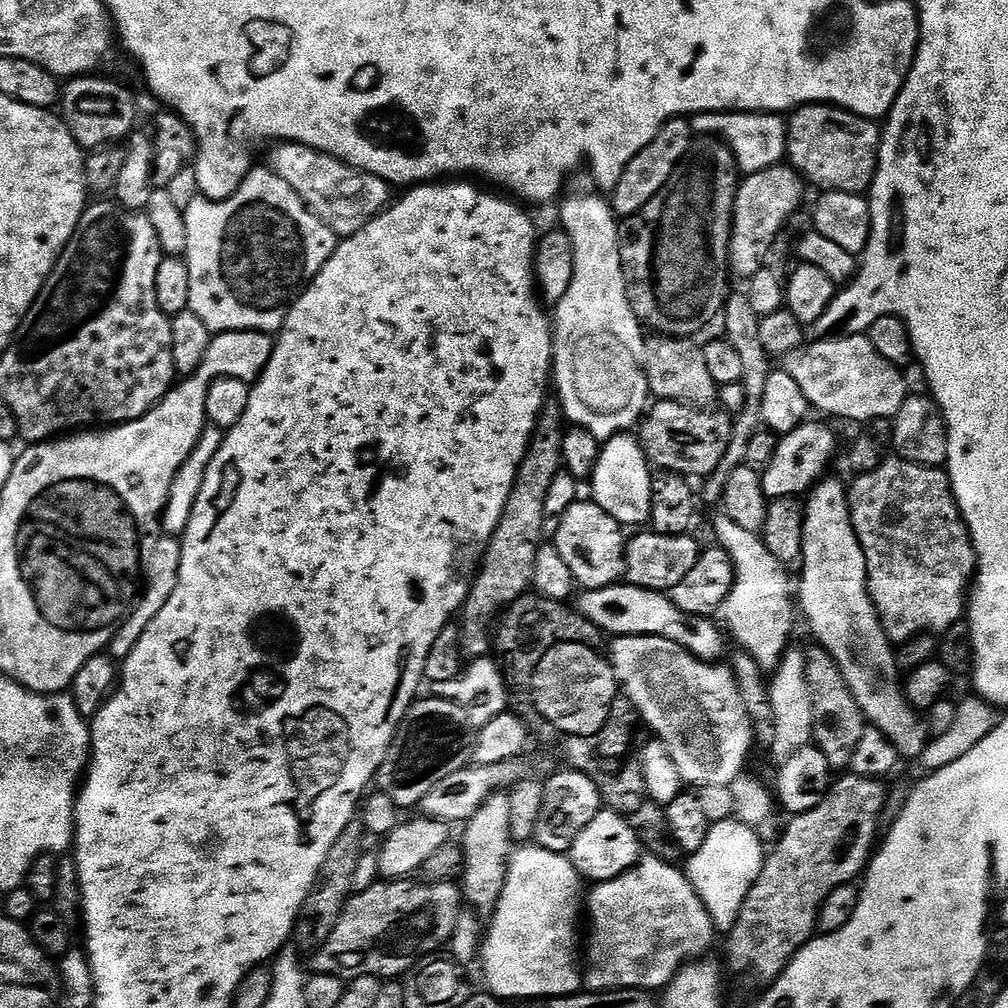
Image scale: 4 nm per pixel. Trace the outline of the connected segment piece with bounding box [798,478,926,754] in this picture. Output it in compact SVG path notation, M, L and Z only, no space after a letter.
M825 478L812 489L810 495L806 500L806 507L804 509L804 559L802 561L802 569L804 573L801 574L800 580L798 576L798 608L804 616L808 619L808 628L812 631L812 636L819 647L828 651L829 656L834 658L834 662L838 666L838 670L842 670L842 678L846 678L846 686L850 690L850 694L854 694L854 702L858 702L860 713L863 714L865 721L871 727L877 728L887 740L896 748L897 753L904 754L904 752L913 752L919 754L923 752L926 743L926 724L923 719L920 720L915 711L910 710L908 697L906 695L905 685L902 683L902 671L896 665L897 649L894 647L891 640L889 640L886 630L882 626L880 616L876 612L876 607L872 601L872 595L868 593L868 571L866 570L866 558L862 554L862 548L858 542L858 536L852 526L852 515L850 514L850 506L848 505L848 488L840 480L831 480Z

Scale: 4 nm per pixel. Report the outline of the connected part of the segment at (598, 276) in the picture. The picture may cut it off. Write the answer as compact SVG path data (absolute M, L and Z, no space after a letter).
M587 175L579 176L567 185L559 201L558 224L569 236L573 246L574 274L569 290L554 305L552 380L554 392L560 395L558 407L565 421L577 428L590 430L596 440L603 442L635 429L649 407L648 379L644 373L646 336L628 301L628 283L624 280L620 257L620 224L617 214L612 209L609 197L601 194L595 183Z

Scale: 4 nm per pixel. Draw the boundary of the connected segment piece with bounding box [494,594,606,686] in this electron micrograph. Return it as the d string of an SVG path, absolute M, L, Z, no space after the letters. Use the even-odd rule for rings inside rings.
M539 594L519 596L513 604L507 605L499 624L500 629L494 632L494 652L502 665L507 683L512 686L531 685L532 676L543 655L556 644L582 643L597 650L603 649L606 644L606 636L600 628L571 603L551 600Z

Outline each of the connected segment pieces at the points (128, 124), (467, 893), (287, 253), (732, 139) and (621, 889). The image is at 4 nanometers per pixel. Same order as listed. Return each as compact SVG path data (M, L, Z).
M100 75L74 76L62 88L62 119L78 146L85 150L119 145L137 127L136 100L131 90Z
M497 792L463 825L464 866L462 869L462 900L475 915L491 917L506 886L508 861L512 859L514 841L510 834L510 798L508 792Z
M266 166L253 167L249 171L247 178L240 184L239 190L230 198L225 200L207 200L205 196L199 195L183 211L186 222L186 246L188 247L186 259L190 270L190 302L188 303L188 311L198 314L198 318L202 318L202 322L206 322L206 328L213 332L213 335L220 335L223 332L236 332L238 329L250 329L269 334L279 333L280 329L284 327L284 319L288 317L292 304L300 297L300 293L308 287L308 283L322 270L322 266L326 266L326 262L334 254L338 243L338 237L332 233L330 226L326 226L326 222L319 220L308 209L306 202L302 202L302 198L298 198L298 194L294 194L294 189L287 182L282 182L282 178L278 178L278 174L274 174Z
M703 112L691 117L693 133L700 138L719 138L735 155L741 173L748 175L772 168L787 157L787 119L768 112Z
M655 854L645 855L626 874L595 885L586 896L586 920L592 923L592 933L586 936L582 984L589 992L623 988L663 990L686 964L707 957L712 939L718 936L706 906L698 898L687 875L677 865L662 862Z

